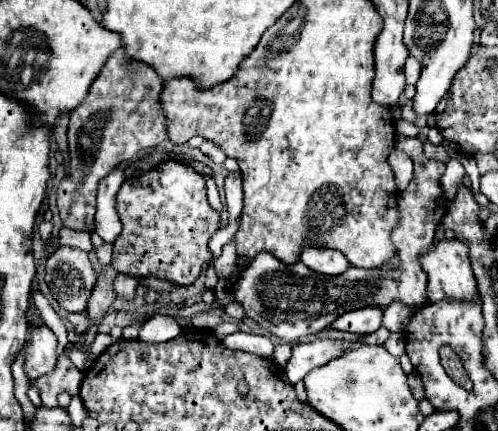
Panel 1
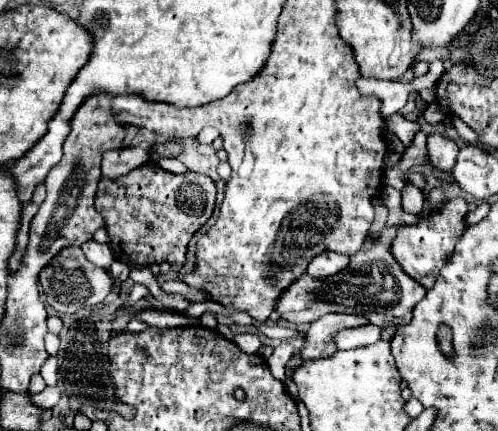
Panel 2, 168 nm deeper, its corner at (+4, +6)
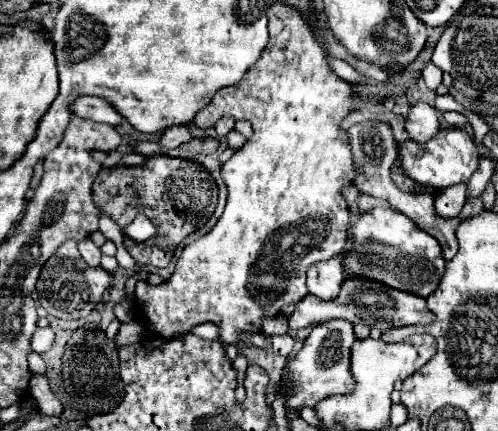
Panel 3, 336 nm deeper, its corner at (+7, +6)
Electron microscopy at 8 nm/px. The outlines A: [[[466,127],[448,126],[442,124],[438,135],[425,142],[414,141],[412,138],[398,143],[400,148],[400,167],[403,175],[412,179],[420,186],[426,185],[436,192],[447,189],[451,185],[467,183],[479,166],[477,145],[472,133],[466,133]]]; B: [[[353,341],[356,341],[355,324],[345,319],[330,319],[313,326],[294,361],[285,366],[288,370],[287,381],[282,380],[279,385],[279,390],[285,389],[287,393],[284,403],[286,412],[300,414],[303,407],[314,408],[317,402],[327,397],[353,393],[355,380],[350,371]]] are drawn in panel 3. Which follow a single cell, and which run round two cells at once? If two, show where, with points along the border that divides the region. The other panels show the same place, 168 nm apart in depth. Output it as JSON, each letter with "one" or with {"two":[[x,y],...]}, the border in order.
{"A":"one","B":"one"}

